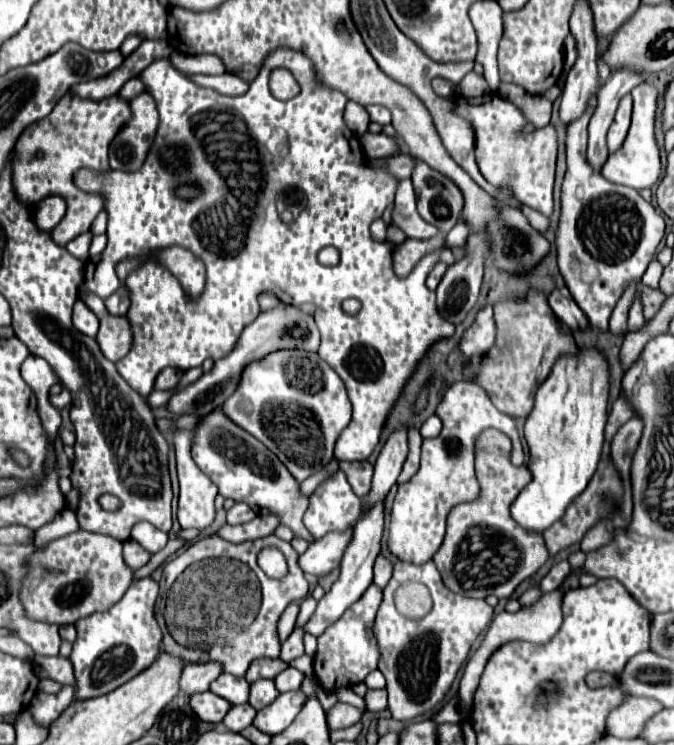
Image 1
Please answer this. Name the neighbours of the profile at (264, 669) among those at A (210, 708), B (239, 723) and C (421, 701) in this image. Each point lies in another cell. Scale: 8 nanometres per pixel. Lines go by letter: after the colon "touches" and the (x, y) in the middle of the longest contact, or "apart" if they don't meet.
A: apart
B: apart
C: apart

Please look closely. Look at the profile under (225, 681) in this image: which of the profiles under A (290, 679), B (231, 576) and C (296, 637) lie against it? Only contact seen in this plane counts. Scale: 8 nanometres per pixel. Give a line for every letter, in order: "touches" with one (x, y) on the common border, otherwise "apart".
A: apart
B: touches (233, 675)
C: apart

